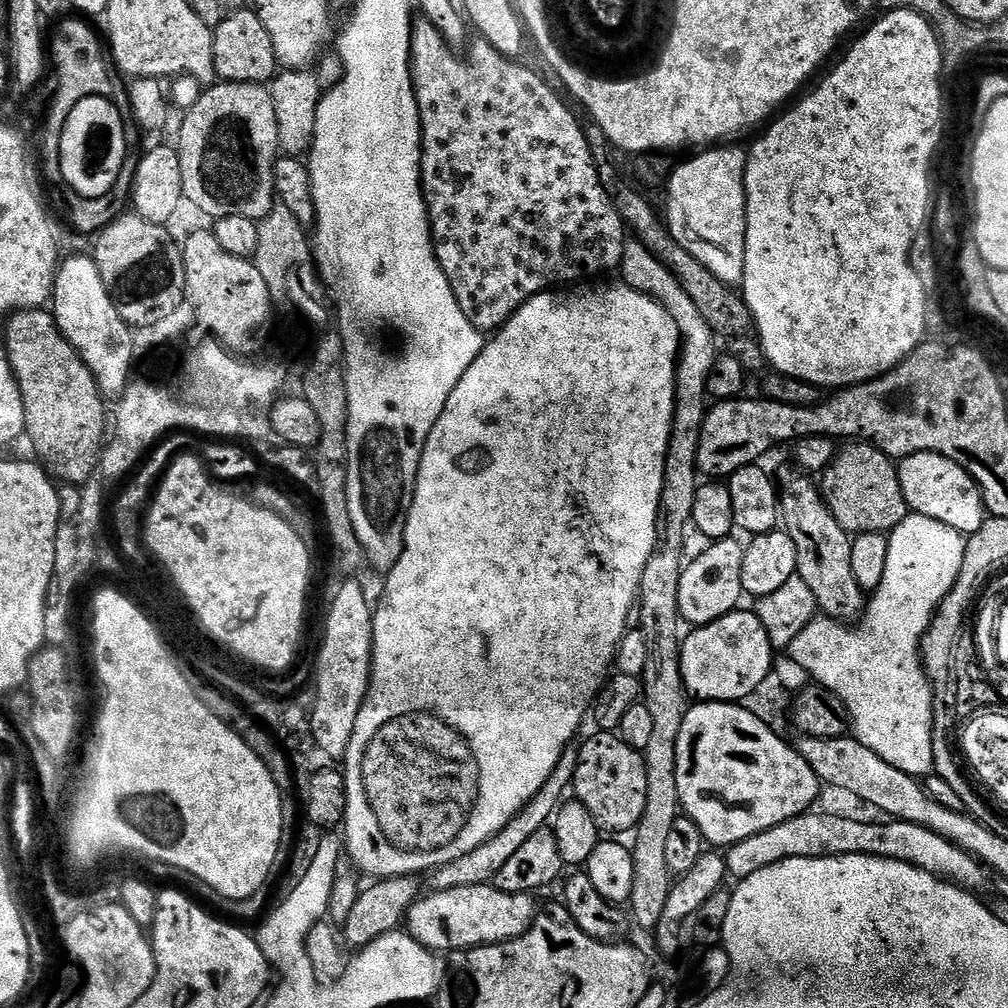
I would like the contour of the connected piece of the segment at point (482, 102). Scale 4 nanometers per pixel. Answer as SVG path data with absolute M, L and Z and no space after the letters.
M420 18L413 23L412 26L412 85L418 102L418 114L420 115L420 182L424 189L424 201L428 207L428 221L432 227L432 245L436 251L438 262L442 266L442 270L446 274L446 278L450 282L450 286L454 290L454 298L458 298L458 306L462 310L462 314L466 314L466 318L471 324L477 328L482 334L495 333L500 327L508 321L508 319L521 308L523 304L532 296L537 296L539 292L547 292L553 286L572 286L583 276L600 276L603 272L615 273L622 262L622 250L626 243L626 225L624 219L616 212L616 207L612 205L612 197L602 188L602 183L599 182L598 170L594 158L591 156L590 146L587 145L587 140L584 137L584 128L582 124L576 121L576 116L570 109L564 105L564 100L535 72L532 68L527 68L524 64L516 64L515 59L502 55L498 50L494 50L494 46L490 46L490 42L486 42L482 38L477 39L477 44L473 43L467 49L468 60L463 60L460 57L461 53L453 49L451 44L447 44L442 38L440 31L430 23L430 21Z

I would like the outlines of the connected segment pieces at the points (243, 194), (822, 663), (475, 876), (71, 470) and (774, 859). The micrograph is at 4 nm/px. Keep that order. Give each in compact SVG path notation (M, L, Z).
M216 82L211 86L205 87L200 93L198 102L192 108L183 113L184 121L180 124L180 144L178 151L180 153L180 165L182 166L182 186L184 187L184 199L190 205L193 204L200 212L205 212L211 218L222 216L241 216L250 218L257 222L264 220L271 214L278 197L276 187L274 186L274 166L280 152L280 143L278 142L278 118L274 114L274 102L272 93L263 84L229 84L227 82Z
M910 514L897 528L892 529L888 536L886 574L882 574L882 582L878 585L875 592L871 593L870 599L866 604L866 611L863 613L859 623L855 626L849 626L847 623L833 618L811 620L806 626L806 630L802 630L802 634L798 634L798 638L794 638L794 642L786 650L787 655L792 656L794 662L799 662L808 671L809 677L819 687L832 691L838 698L842 699L848 708L851 731L854 733L855 739L862 742L862 746L874 750L874 754L878 754L878 758L886 758L886 762L890 762L890 766L894 766L898 770L902 770L906 774L917 778L924 778L928 771L933 771L935 762L934 750L932 749L933 686L921 660L920 644L923 642L923 636L926 635L928 627L931 626L932 617L937 612L937 608L946 596L950 594L952 587L956 585L956 579L962 570L965 543L966 537L964 533L946 526L946 522L938 522L934 518Z
M569 746L562 754L558 766L554 766L554 770L550 774L548 781L542 786L542 790L538 790L536 797L534 797L505 828L498 834L494 834L494 838L482 842L482 846L478 846L478 850L474 850L454 862L443 864L441 868L435 869L435 871L431 873L431 891L445 892L446 890L461 888L462 886L492 884L493 881L495 881L498 870L502 870L503 864L505 864L531 836L538 834L538 830L549 827L550 821L555 817L562 801L565 799L564 791L567 790L568 792L569 789L573 787L575 768L578 766L578 760L579 754L577 749Z
M21 309L5 321L6 352L22 394L25 435L33 439L37 457L45 471L65 485L83 486L97 473L99 457L108 434L106 404L88 364L61 334L55 317L47 309Z
M809 810L770 830L762 830L762 834L754 834L731 845L726 852L729 877L737 881L745 880L750 878L750 874L758 874L758 870L766 870L766 866L774 866L790 858L877 856L906 862L970 893L975 893L976 888L982 887L986 882L988 872L982 862L958 845L942 838L942 834L926 830L926 826L894 819L884 822L888 824L871 824L868 820L855 820L852 816L835 816L832 812L816 811Z

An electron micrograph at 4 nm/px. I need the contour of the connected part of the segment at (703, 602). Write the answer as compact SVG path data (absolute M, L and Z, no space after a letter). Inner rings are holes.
M736 538L718 540L707 545L708 549L684 569L678 586L680 615L689 625L709 624L718 618L737 611L740 596L745 595L742 586L742 558L745 545Z

